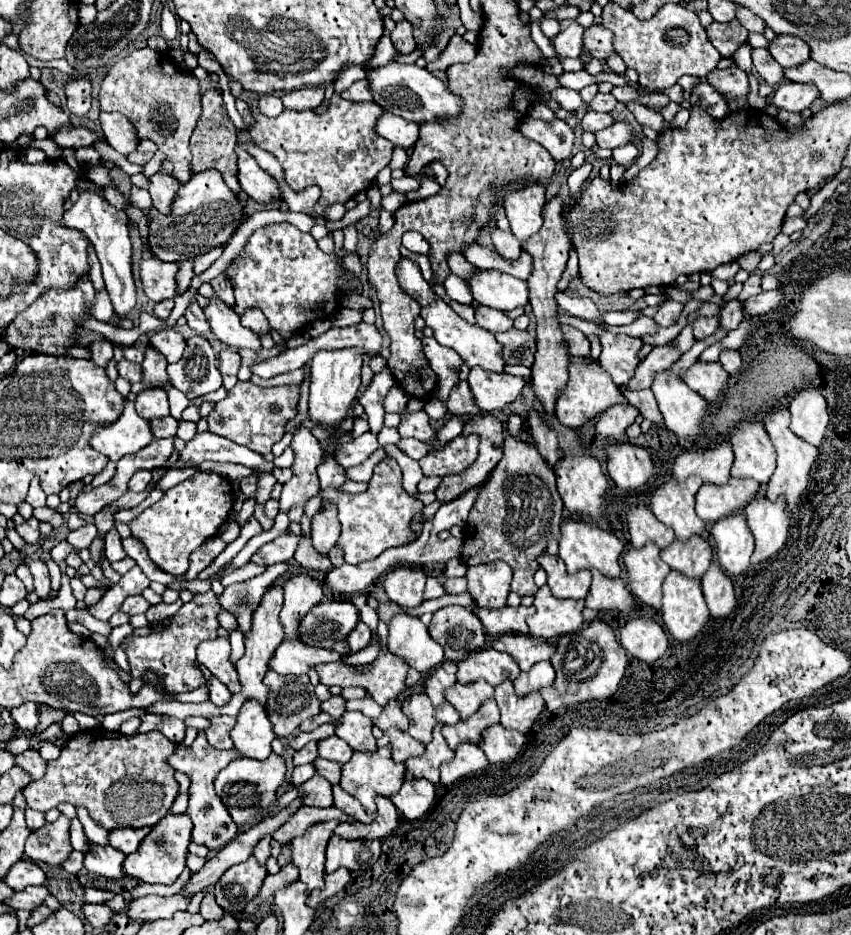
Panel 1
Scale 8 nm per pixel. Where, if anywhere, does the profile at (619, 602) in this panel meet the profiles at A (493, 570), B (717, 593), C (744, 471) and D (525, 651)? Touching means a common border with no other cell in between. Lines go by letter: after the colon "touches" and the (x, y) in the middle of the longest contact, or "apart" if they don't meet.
A: apart
B: apart
C: apart
D: apart

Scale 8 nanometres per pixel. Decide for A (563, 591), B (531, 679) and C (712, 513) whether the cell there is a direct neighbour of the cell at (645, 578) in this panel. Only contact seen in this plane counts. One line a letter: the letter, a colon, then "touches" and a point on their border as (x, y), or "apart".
A: apart
B: apart
C: apart

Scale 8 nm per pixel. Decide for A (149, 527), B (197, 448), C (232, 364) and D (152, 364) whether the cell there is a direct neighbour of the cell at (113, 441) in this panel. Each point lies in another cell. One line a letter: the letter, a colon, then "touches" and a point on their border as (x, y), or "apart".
A: apart
B: apart
C: apart
D: apart

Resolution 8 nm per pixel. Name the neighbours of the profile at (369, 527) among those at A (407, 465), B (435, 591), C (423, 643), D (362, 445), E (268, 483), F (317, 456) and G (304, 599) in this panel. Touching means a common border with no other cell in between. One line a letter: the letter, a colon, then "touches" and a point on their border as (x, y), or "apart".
A: touches (401, 475)
B: apart
C: apart
D: touches (336, 461)
E: apart
F: touches (317, 472)
G: apart

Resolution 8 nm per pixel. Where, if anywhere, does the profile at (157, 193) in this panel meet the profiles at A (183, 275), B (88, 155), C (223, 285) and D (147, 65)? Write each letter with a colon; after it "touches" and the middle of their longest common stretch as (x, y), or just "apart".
A: apart
B: apart
C: apart
D: touches (175, 177)

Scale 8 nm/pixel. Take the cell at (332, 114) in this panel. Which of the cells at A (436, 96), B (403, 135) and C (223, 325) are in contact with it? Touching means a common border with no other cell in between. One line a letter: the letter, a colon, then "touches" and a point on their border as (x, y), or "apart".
A: touches (378, 105)
B: touches (379, 134)
C: apart

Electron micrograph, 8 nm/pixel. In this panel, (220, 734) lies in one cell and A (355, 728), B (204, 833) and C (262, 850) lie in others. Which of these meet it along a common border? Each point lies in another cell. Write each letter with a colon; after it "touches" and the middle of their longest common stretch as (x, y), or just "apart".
A: apart
B: touches (213, 746)
C: apart

